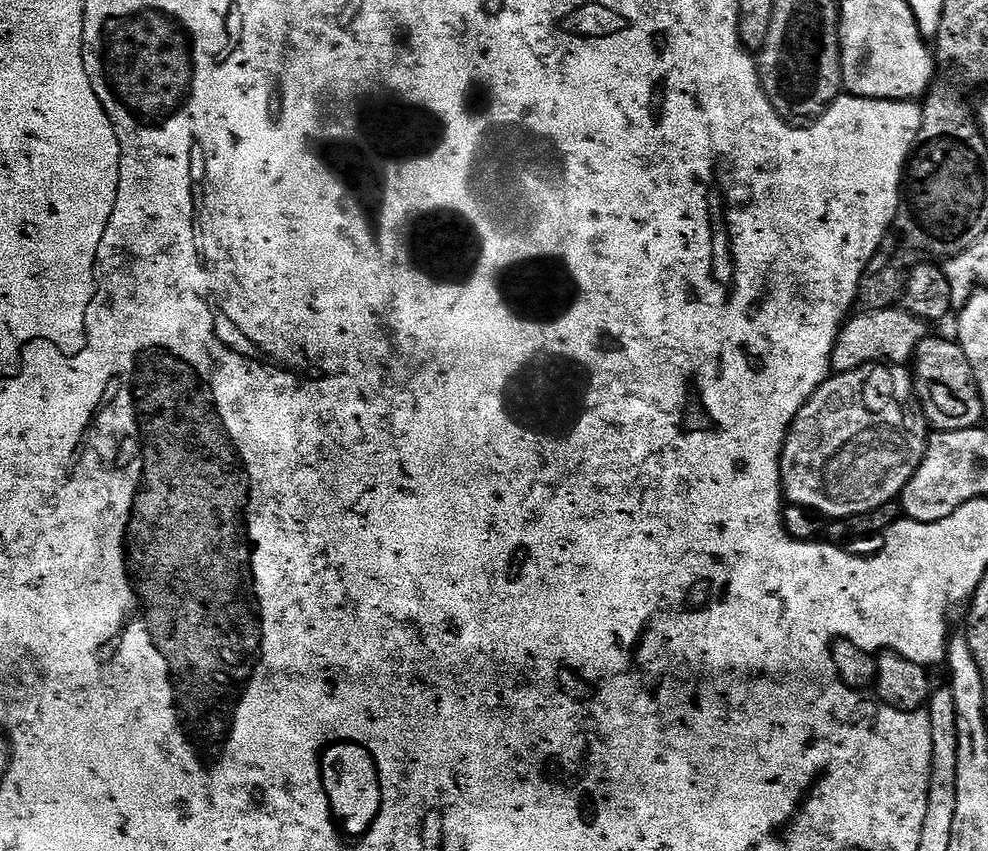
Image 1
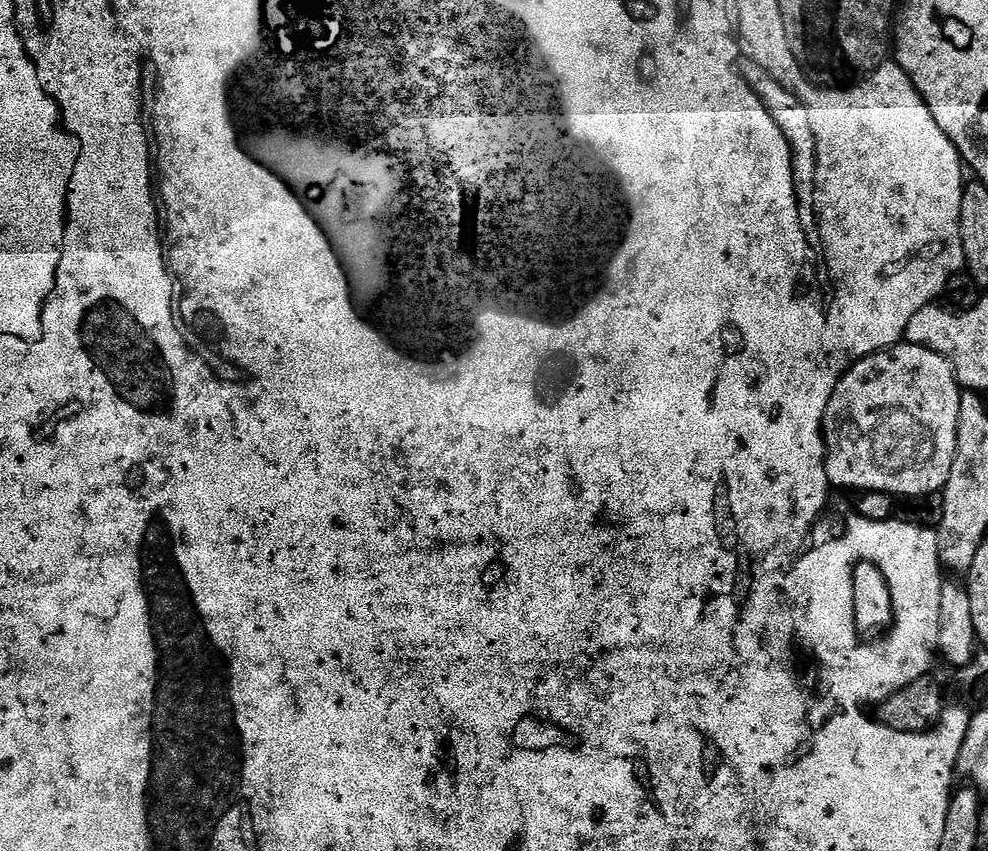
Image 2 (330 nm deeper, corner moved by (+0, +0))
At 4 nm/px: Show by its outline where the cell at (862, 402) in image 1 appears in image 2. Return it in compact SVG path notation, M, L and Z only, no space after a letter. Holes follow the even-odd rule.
M901 342L894 345L893 348L886 348L883 352L875 352L866 358L857 360L844 373L826 406L828 412L828 448L832 448L832 456L830 457L832 478L830 480L836 480L836 484L860 484L860 493L878 490L897 498L903 498L903 496L928 496L931 492L939 493L946 486L946 482L950 478L950 470L954 466L961 395L962 389L956 380L956 372L950 366L950 362L946 362L946 358L934 354L934 350L929 348Z

